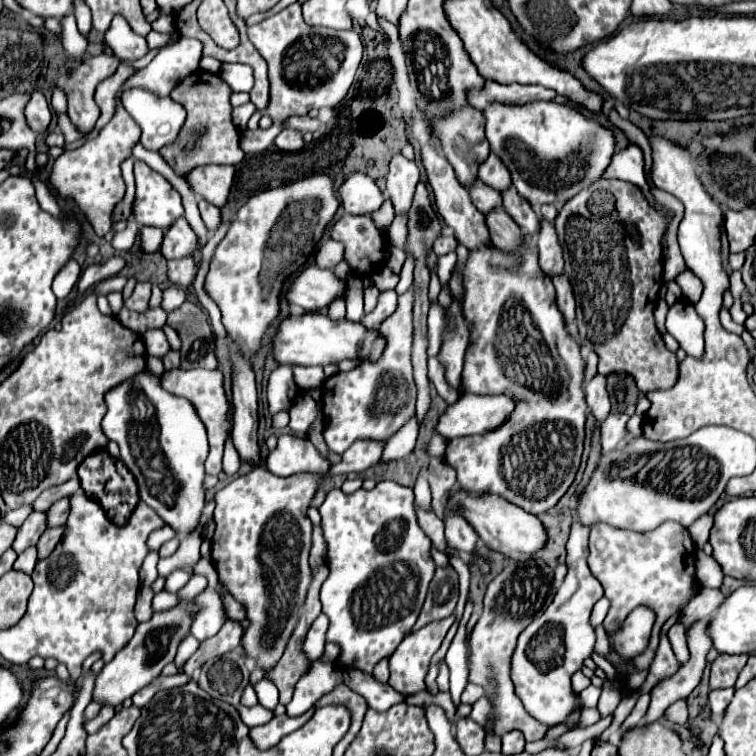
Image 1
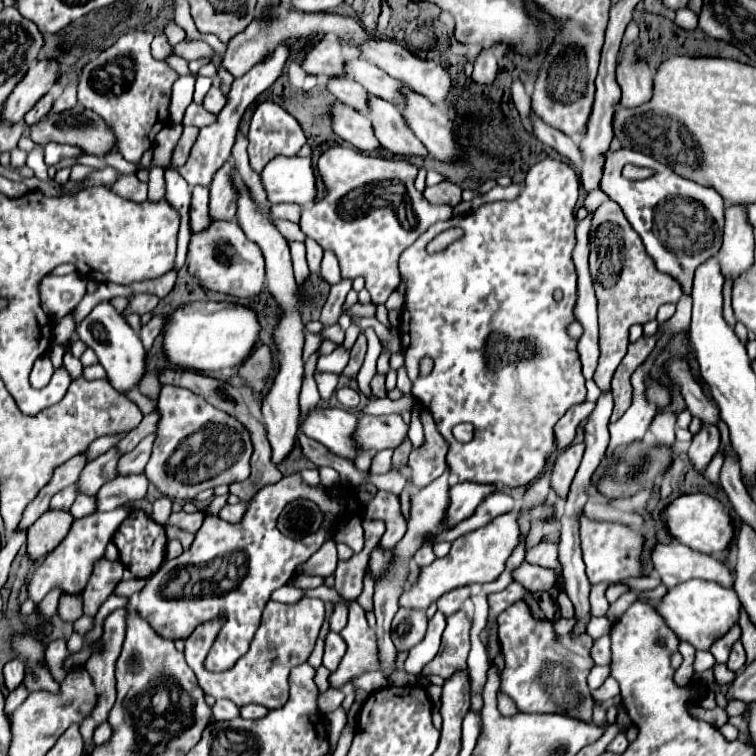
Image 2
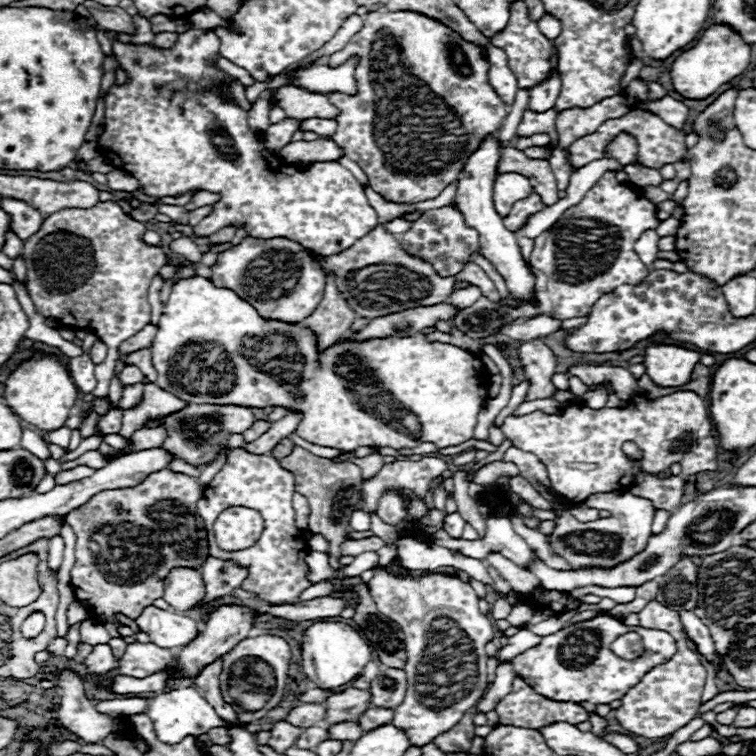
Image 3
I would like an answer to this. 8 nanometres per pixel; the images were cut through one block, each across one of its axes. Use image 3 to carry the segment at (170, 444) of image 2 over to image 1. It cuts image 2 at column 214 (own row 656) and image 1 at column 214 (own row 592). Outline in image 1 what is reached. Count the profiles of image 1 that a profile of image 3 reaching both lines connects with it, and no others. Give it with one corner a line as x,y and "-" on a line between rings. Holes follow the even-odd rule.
172,368
166,370
166,378
162,378
162,386
178,396
188,398
196,410
198,416
202,418
202,422
206,424
208,430
208,440
210,440
210,456
206,458
206,474
214,474
218,476
222,472
222,452
224,452
224,444
228,440
228,428
226,428
226,416
228,416
228,398
226,398
226,390
224,390
224,374
220,370
180,370
180,368

